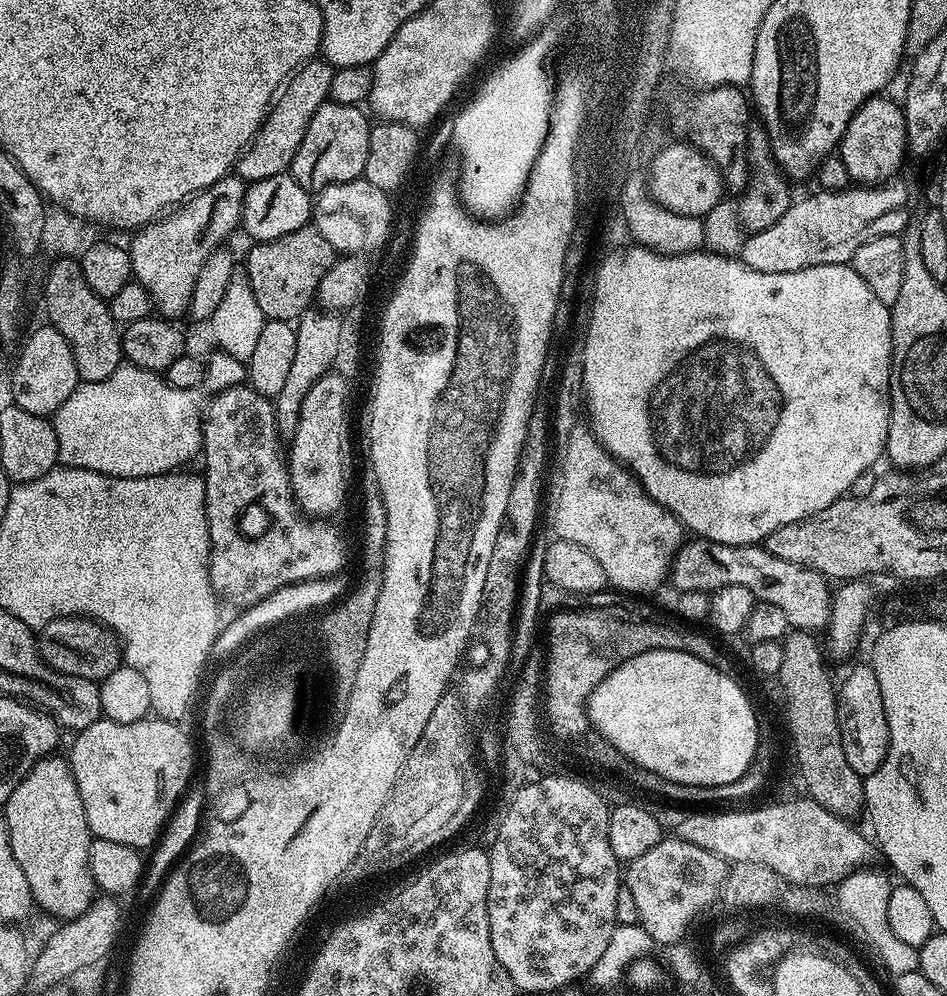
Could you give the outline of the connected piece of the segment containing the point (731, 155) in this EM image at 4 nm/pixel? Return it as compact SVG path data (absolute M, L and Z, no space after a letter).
M716 86L712 92L704 97L699 102L697 110L697 132L696 132L696 147L704 152L713 160L716 167L719 168L721 176L729 193L743 193L748 187L750 179L750 169L748 167L748 125L750 117L748 117L748 108L750 112L750 100L747 95L744 96L739 87L736 86Z

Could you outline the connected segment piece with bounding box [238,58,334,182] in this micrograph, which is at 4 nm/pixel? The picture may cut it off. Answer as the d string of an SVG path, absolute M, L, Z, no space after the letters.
M313 58L294 73L290 80L292 92L283 93L284 101L282 96L279 103L271 109L270 118L265 120L263 128L256 134L256 139L248 145L247 152L238 161L238 175L241 180L261 180L270 178L275 172L288 172L291 169L294 154L298 154L298 146L302 146L302 138L306 138L306 126L310 126L310 118L314 118L318 106L322 106L329 99L333 71L327 60Z

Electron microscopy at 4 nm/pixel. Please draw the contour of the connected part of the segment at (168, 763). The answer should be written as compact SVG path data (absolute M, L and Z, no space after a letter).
M101 718L75 733L70 763L82 806L86 810L88 828L95 839L122 842L122 846L137 850L151 849L160 839L173 809L180 803L194 776L192 763L196 756L192 753L192 740L180 727L179 723L159 718L125 724Z

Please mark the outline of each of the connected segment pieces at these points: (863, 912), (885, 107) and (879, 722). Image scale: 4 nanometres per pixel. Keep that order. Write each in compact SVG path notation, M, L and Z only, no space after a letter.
M868 866L862 867L841 881L835 889L834 900L843 901L844 909L847 909L854 918L852 924L856 928L860 927L864 931L865 938L876 947L876 952L880 955L886 971L892 972L893 977L910 974L920 967L920 953L914 946L906 946L898 942L894 930L890 930L890 922L886 922L886 906L890 902L893 881L888 881L882 873L871 872L870 869L871 867Z
M884 94L868 97L854 118L850 118L846 134L838 145L838 155L846 166L849 181L860 186L875 186L891 181L899 173L896 171L908 152L903 107L886 97Z
M871 666L856 671L846 684L838 688L842 750L846 750L846 762L861 778L874 774L888 754L890 726L882 706L882 690L878 690L878 678Z

